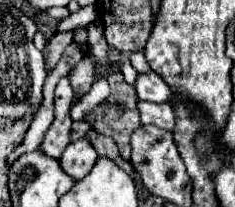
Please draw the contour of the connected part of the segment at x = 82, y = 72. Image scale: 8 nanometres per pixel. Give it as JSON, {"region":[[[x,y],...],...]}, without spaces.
{"region":[[[81,59],[81,63],[77,63],[77,67],[69,73],[69,79],[71,79],[71,85],[73,89],[77,91],[77,95],[83,95],[91,89],[93,81],[95,81],[95,75],[93,75],[93,61],[91,59]]]}

